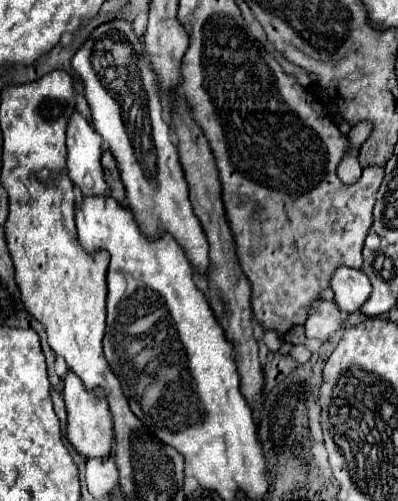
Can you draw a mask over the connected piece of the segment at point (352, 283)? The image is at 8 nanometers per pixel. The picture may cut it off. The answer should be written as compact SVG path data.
M341 266L333 272L329 286L335 294L337 308L347 314L359 310L367 300L367 296L371 294L369 278L361 270L347 268L347 266Z

